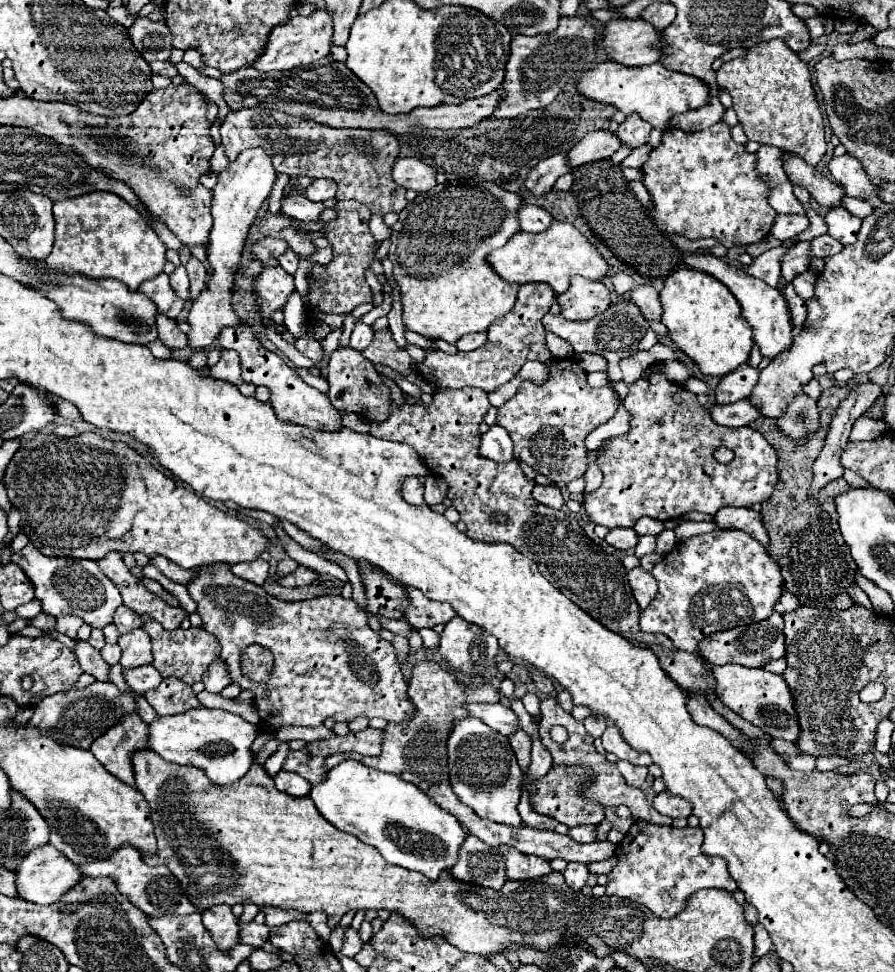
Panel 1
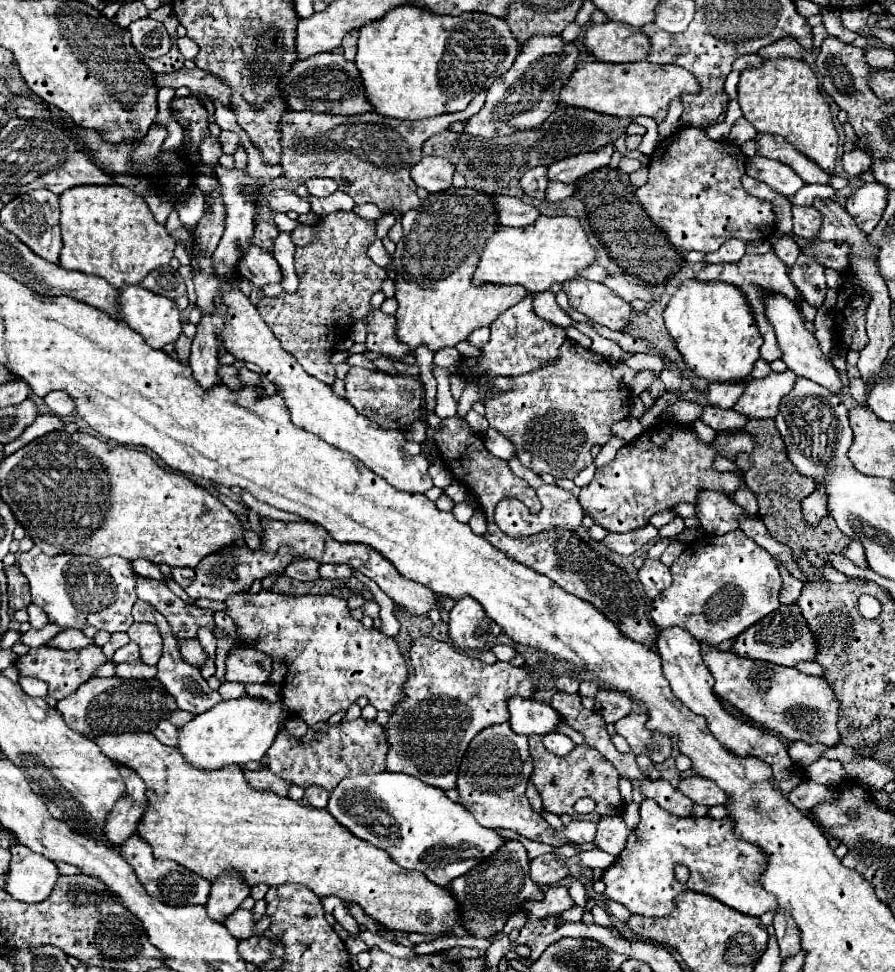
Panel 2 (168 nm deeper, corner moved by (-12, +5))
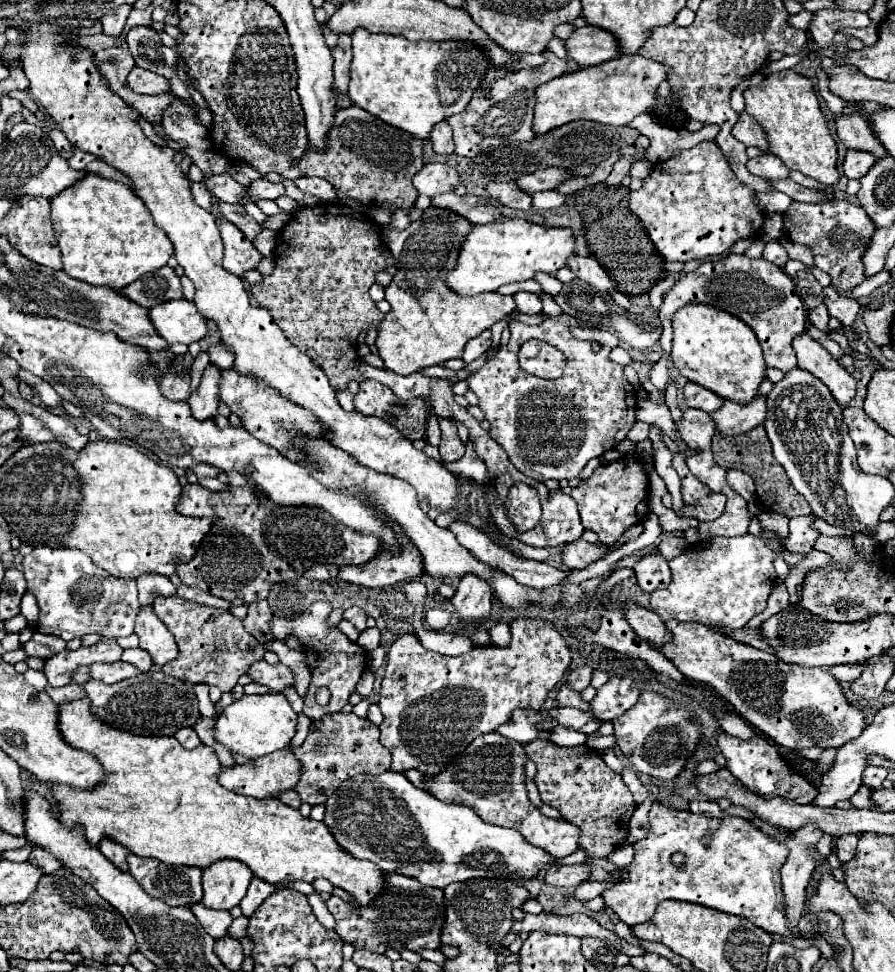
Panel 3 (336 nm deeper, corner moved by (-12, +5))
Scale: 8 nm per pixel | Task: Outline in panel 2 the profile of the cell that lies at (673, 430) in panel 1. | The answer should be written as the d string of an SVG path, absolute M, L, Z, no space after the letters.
M661 419L659 425L655 425L653 429L647 429L637 441L623 445L617 451L617 457L613 463L609 463L603 469L597 469L593 481L581 489L579 503L595 519L595 523L603 525L607 531L627 533L627 531L645 527L649 523L649 519L659 511L669 511L669 509L677 507L679 503L693 503L695 505L699 491L703 491L703 489L733 495L743 485L743 473L739 473L739 471L721 473L715 469L713 463L717 457L725 457L725 459L735 463L735 455L739 451L743 451L743 453L755 451L755 439L751 439L751 435L743 435L743 431L737 431L737 433L735 431L733 433L721 431L715 435L713 443L703 443L699 439L699 435L695 435L687 425L675 423L671 419Z

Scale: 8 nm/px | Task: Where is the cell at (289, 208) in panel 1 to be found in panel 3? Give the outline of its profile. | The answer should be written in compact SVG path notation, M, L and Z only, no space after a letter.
M223 173L223 175L211 175L203 179L205 187L221 201L227 203L239 203L241 201L241 193L247 193L247 189L243 185L239 185L231 175Z

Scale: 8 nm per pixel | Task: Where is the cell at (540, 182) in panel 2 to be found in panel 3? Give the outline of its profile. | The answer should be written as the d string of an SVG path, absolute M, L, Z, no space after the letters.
M513 181L511 183L487 183L485 189L491 199L499 201L505 207L513 207L521 211L531 209L531 195L523 193Z

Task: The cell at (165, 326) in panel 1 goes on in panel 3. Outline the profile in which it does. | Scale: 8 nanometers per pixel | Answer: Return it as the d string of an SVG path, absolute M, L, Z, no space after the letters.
M179 355L175 359L175 367L165 375L165 379L159 381L159 387L163 391L163 397L171 399L171 401L187 401L191 395L191 371L193 365L193 357L187 355Z

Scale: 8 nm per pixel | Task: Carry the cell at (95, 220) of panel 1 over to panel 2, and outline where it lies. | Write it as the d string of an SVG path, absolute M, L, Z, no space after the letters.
M81 185L61 195L63 251L59 265L107 279L115 289L141 283L153 269L169 265L175 239L161 227L143 197L123 185Z

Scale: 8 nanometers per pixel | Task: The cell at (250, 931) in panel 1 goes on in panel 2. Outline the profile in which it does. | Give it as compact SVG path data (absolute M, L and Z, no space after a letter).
M237 909L231 917L227 917L223 921L223 925L231 931L231 935L235 935L237 939L247 939L255 933L255 915L253 911L245 911L245 909Z

